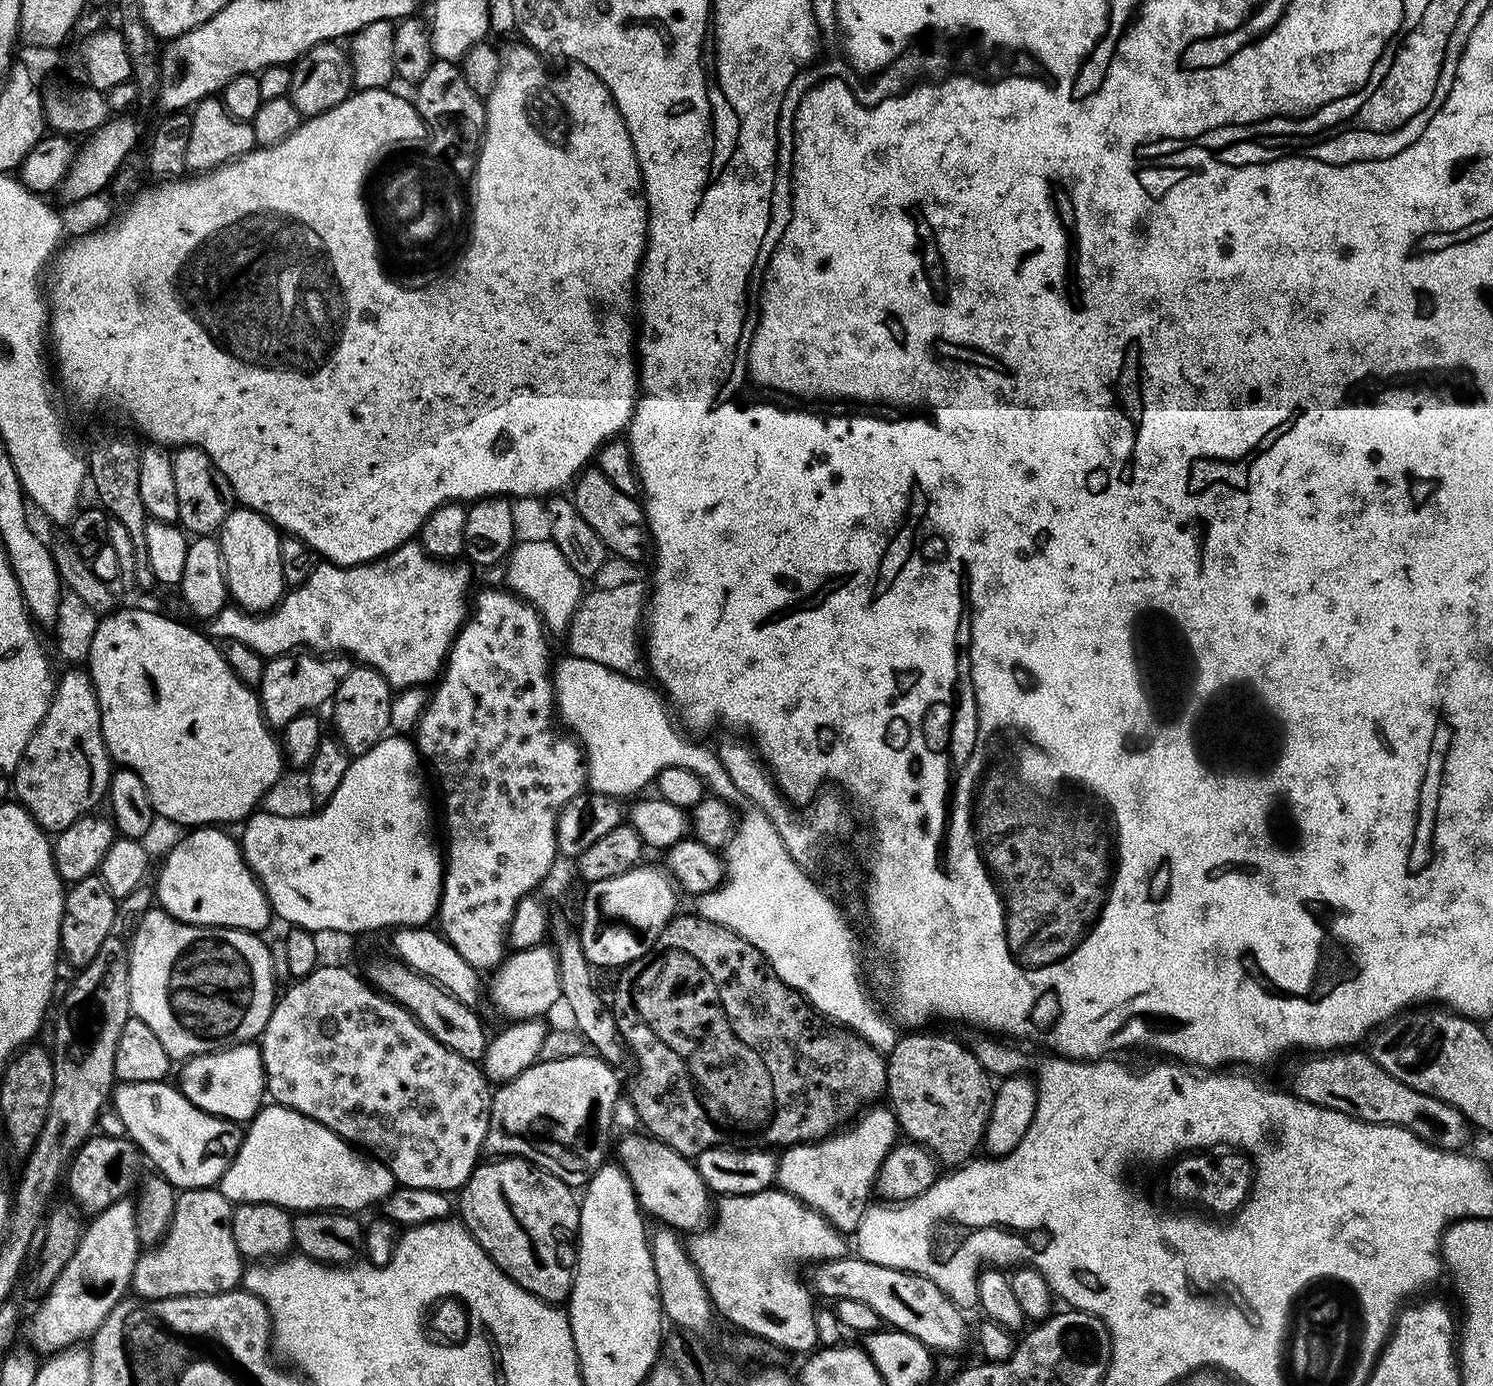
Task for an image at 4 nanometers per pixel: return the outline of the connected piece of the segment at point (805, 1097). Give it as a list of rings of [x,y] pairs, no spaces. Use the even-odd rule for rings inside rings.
[[[698,914],[673,916],[668,925],[662,929],[650,953],[643,959],[629,964],[620,974],[620,981],[616,984],[620,993],[612,1002],[610,1000],[610,1011],[616,1019],[617,1030],[623,1043],[630,1049],[634,1060],[636,1056],[636,1077],[633,1078],[629,1088],[627,1085],[626,1096],[632,1099],[632,1108],[636,1111],[637,1118],[644,1123],[643,1131],[649,1137],[659,1140],[661,1144],[670,1146],[678,1154],[695,1158],[707,1148],[715,1148],[731,1141],[728,1140],[731,1136],[749,1136],[756,1146],[810,1144],[841,1131],[849,1122],[855,1121],[865,1109],[875,1105],[879,1101],[876,1099],[879,1096],[881,1099],[888,1091],[888,1061],[884,1052],[845,1027],[821,1022],[805,998],[794,989],[788,988],[772,972],[766,957],[757,948],[750,946],[746,938],[720,924],[704,920]]]

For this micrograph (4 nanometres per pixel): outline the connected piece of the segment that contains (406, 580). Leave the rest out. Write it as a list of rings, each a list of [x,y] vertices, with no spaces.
[[[419,542],[398,546],[369,564],[341,566],[320,562],[317,568],[315,565],[309,571],[303,582],[285,591],[284,599],[274,610],[257,614],[246,612],[239,606],[225,606],[207,621],[206,632],[220,642],[246,642],[250,650],[265,658],[286,656],[297,650],[313,654],[343,654],[357,665],[376,670],[393,690],[428,686],[439,677],[452,640],[460,633],[460,627],[470,612],[468,587],[472,584],[472,576],[468,573],[469,565],[460,563],[429,556]]]

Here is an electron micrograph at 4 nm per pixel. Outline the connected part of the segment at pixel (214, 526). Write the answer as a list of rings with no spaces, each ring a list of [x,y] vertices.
[[[180,446],[171,453],[172,469],[174,470],[174,494],[178,494],[178,524],[185,533],[193,537],[211,536],[219,533],[222,522],[232,513],[234,497],[232,487],[214,466],[210,457],[195,446]]]

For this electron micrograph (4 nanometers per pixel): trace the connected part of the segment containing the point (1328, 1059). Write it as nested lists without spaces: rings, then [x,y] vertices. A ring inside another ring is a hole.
[[[1332,1050],[1327,1054],[1312,1054],[1292,1072],[1291,1095],[1365,1120],[1367,1124],[1389,1124],[1410,1130],[1422,1142],[1444,1152],[1463,1149],[1468,1140],[1470,1125],[1464,1115],[1454,1106],[1442,1102],[1437,1096],[1422,1094],[1390,1074],[1372,1061],[1371,1055],[1364,1056],[1360,1050]]]

